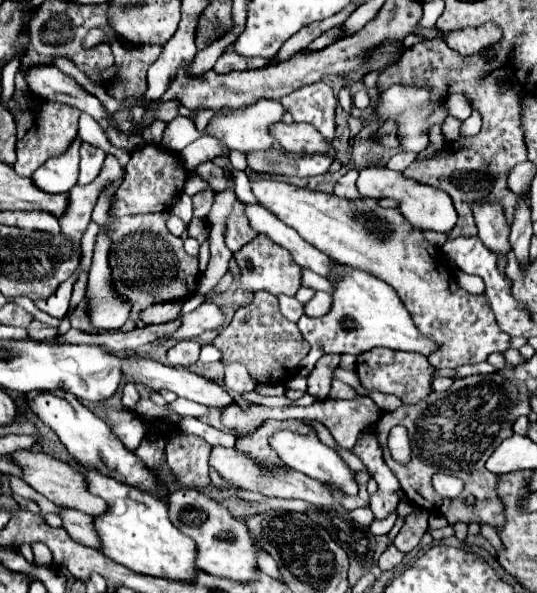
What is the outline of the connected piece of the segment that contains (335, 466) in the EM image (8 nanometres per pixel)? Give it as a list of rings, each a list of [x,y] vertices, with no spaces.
[[[278,431],[278,433],[274,433],[268,441],[270,441],[270,447],[278,453],[278,457],[280,457],[288,467],[292,467],[292,469],[296,469],[296,471],[302,471],[302,473],[306,473],[308,477],[314,477],[314,479],[318,479],[318,481],[334,483],[334,485],[338,485],[338,487],[340,487],[344,493],[348,493],[348,495],[358,495],[358,485],[354,483],[348,465],[342,461],[342,457],[340,457],[334,449],[326,447],[326,445],[318,439],[316,433],[298,435],[298,433],[292,433],[292,431]]]

